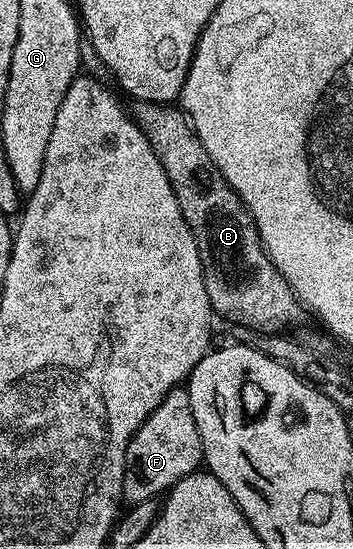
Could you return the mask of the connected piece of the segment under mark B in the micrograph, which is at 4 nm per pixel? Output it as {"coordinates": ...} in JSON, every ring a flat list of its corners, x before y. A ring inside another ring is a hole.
{"coordinates":[[142,101,135,107,134,116,140,130,146,135,150,147,154,147,154,155,158,155,170,179,170,187,174,187,178,207,182,207,182,215,192,229,194,243,198,243,204,264,206,295,212,300,213,314,220,316,221,313,236,325,262,333,292,331,288,329,306,317,306,310,290,283,284,281,284,276,268,257,256,224,242,203,241,194,214,172,191,121,171,104]]}

